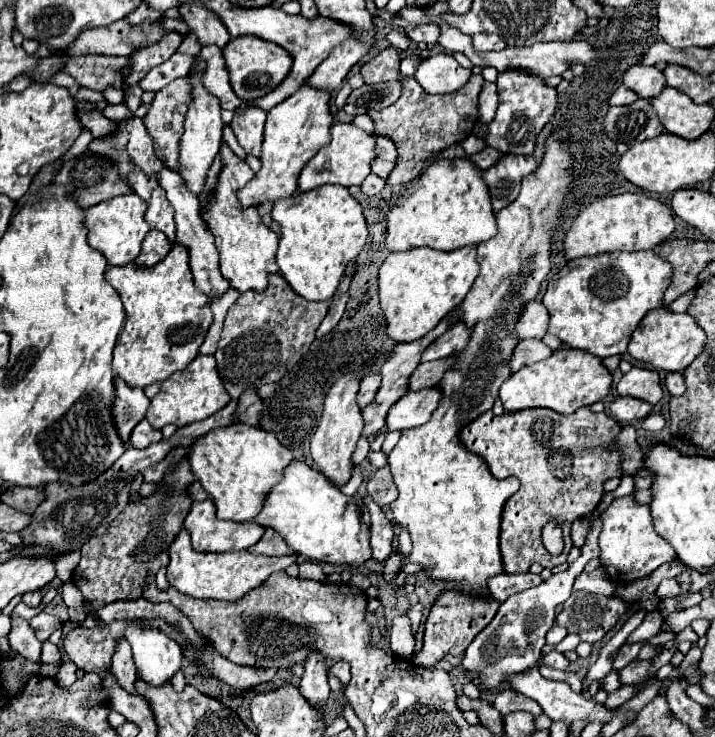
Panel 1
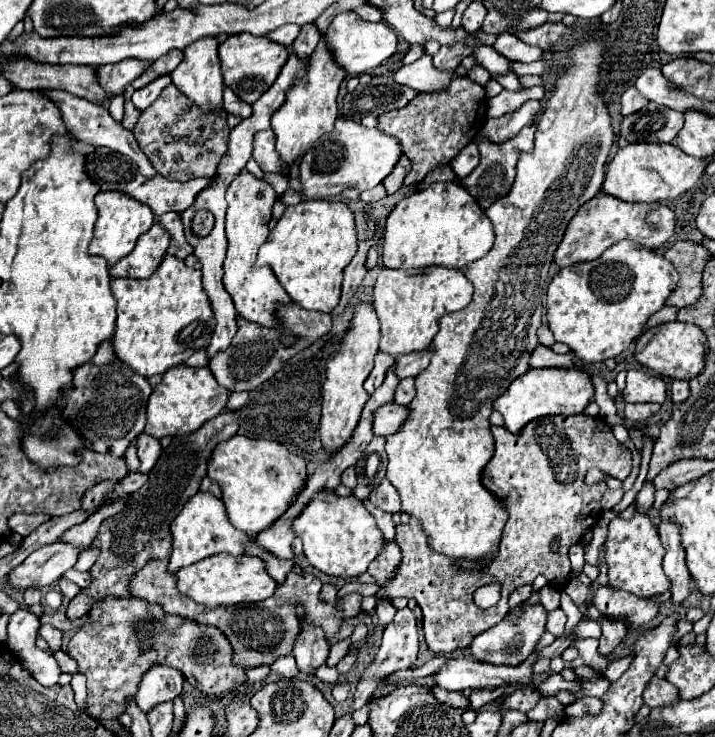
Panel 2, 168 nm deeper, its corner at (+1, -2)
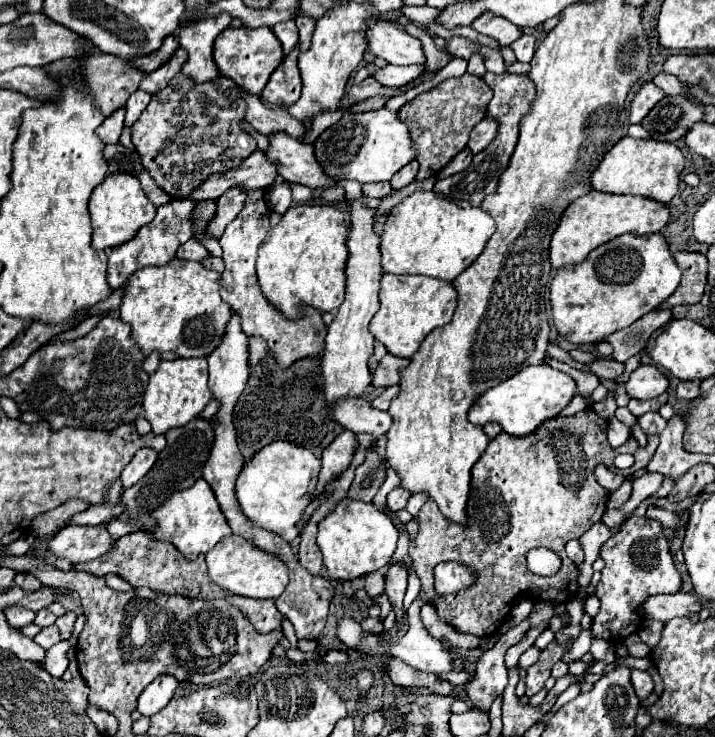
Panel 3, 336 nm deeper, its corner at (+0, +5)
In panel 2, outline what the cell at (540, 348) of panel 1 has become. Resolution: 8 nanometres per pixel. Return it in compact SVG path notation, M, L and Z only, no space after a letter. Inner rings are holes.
M538 345L534 355L530 357L530 365L534 369L546 369L546 367L564 367L564 369L580 369L580 365L572 359L572 355L558 355L552 349L546 349Z

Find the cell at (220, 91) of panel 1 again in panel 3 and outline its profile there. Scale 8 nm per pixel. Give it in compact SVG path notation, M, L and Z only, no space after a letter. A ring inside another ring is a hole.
M241 92L247 110L245 110L245 120L261 134L271 134L271 132L287 132L289 136L301 138L305 132L305 126L295 120L289 112L285 112L283 108L267 108L267 104L263 104L263 100L259 100L259 96L251 96L247 92Z

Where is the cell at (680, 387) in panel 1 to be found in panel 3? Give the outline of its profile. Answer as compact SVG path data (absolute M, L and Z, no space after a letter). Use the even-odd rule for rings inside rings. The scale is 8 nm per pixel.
M679 382L677 386L677 398L693 400L699 396L699 382Z

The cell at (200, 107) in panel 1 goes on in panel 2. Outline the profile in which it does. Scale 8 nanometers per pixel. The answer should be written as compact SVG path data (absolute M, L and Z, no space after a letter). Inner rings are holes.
M202 37L194 43L190 43L184 49L184 61L182 65L172 73L172 83L188 97L192 99L202 111L216 111L222 107L222 71L218 61L218 39L216 37Z

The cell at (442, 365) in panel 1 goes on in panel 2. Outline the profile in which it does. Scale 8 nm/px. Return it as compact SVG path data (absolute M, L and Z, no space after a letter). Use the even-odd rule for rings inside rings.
M402 379L394 393L396 405L408 405L414 399L414 379Z

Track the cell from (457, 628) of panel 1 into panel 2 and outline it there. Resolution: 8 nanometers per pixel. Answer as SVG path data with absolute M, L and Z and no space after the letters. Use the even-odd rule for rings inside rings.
M554 415L546 419L534 419L534 423L528 423L522 429L522 435L510 435L506 427L492 427L492 435L496 441L496 451L492 461L482 471L482 485L500 501L506 503L508 509L508 523L502 531L502 539L498 545L496 557L482 561L478 569L466 571L462 567L454 565L454 557L442 557L442 559L432 559L436 551L430 549L430 541L426 539L426 533L420 525L418 519L410 517L406 525L396 525L396 543L402 549L402 563L398 567L398 577L394 583L386 583L386 587L380 587L378 599L392 599L392 597L406 597L406 599L416 599L424 613L424 635L426 643L432 653L452 653L456 649L466 649L470 647L472 639L480 635L482 631L494 627L494 623L500 623L506 613L508 613L508 595L522 587L522 585L532 585L538 575L544 575L550 583L550 587L564 589L570 577L570 561L568 561L568 549L578 543L584 535L584 531L592 529L602 513L600 499L606 491L606 483L596 483L596 485L586 485L584 475L590 467L602 465L602 471L608 476L624 481L630 471L632 471L632 453L616 441L612 429L596 417L588 415ZM552 543L558 543L556 549L552 549ZM488 583L500 583L502 585L502 597L500 601L490 607L490 609L480 609L476 607L472 595L478 587L484 587Z

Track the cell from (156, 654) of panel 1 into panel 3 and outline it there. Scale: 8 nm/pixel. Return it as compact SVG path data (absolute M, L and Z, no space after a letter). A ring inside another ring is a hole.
M159 674L141 692L141 696L137 700L137 710L141 712L141 716L153 716L163 706L167 706L167 702L173 698L173 692L175 692L177 686L179 686L179 682L175 682L171 674Z

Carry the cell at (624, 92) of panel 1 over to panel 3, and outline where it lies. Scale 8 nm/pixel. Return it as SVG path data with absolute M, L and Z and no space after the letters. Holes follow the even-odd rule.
M645 82L633 96L631 100L631 116L629 120L633 124L639 124L643 120L643 116L647 116L647 112L663 98L665 94L653 84L653 82Z

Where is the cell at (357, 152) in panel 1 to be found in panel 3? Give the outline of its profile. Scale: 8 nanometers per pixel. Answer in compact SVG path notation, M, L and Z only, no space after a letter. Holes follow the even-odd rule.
M385 108L365 114L345 112L337 124L321 132L321 136L315 140L313 146L315 146L315 158L329 178L335 180L347 178L347 180L357 180L359 184L391 180L391 176L397 170L401 170L415 158L407 126L401 120L397 120L395 112L389 112Z

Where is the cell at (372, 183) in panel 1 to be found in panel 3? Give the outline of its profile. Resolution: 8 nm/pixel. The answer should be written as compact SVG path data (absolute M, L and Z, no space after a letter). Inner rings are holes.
M375 182L375 184L365 184L363 186L363 194L365 196L373 196L373 198L383 198L387 194L391 194L391 184L389 182Z

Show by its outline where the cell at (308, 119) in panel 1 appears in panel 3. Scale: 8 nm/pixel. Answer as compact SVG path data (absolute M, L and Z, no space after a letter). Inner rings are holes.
M337 4L333 10L329 10L323 18L317 20L311 48L307 52L301 52L299 56L299 70L301 70L301 80L303 80L303 90L301 96L291 108L285 108L291 112L293 118L299 122L313 120L315 116L337 110L341 98L343 98L343 88L351 76L351 72L357 68L357 64L363 60L367 40L363 36L365 20L371 16L379 16L377 10L373 10L369 4Z

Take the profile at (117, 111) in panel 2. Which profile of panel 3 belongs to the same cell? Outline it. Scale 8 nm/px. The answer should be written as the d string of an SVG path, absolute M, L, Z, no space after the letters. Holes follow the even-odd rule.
M119 108L119 112L113 112L111 116L107 116L103 120L103 124L95 130L103 144L117 144L119 142L119 134L121 134L121 128L123 128L123 118L125 118L125 110Z

